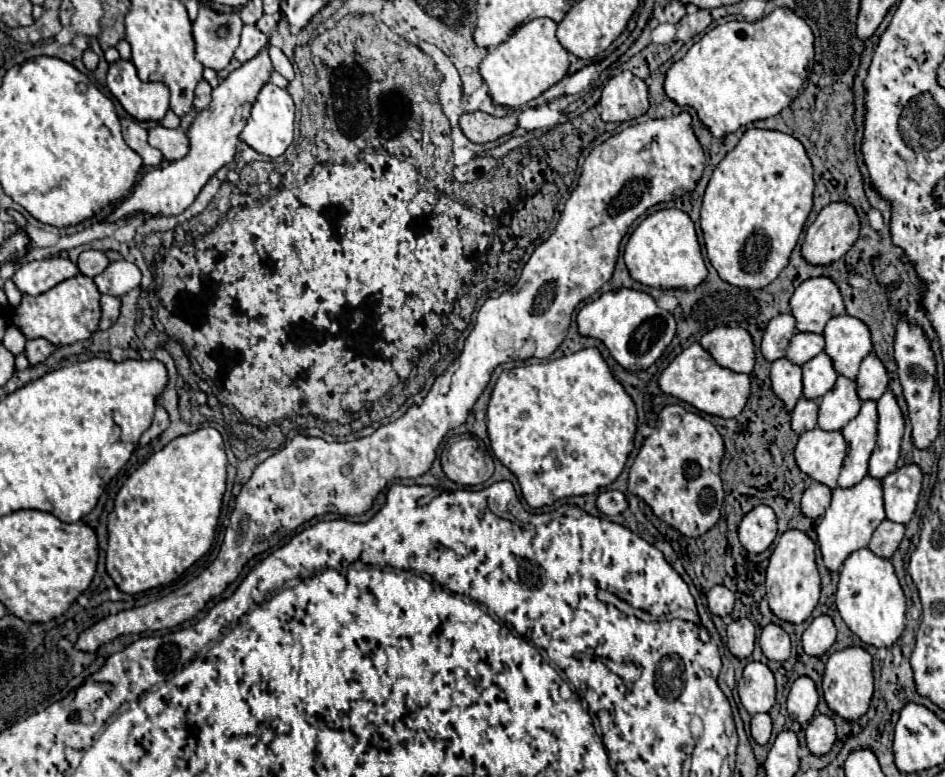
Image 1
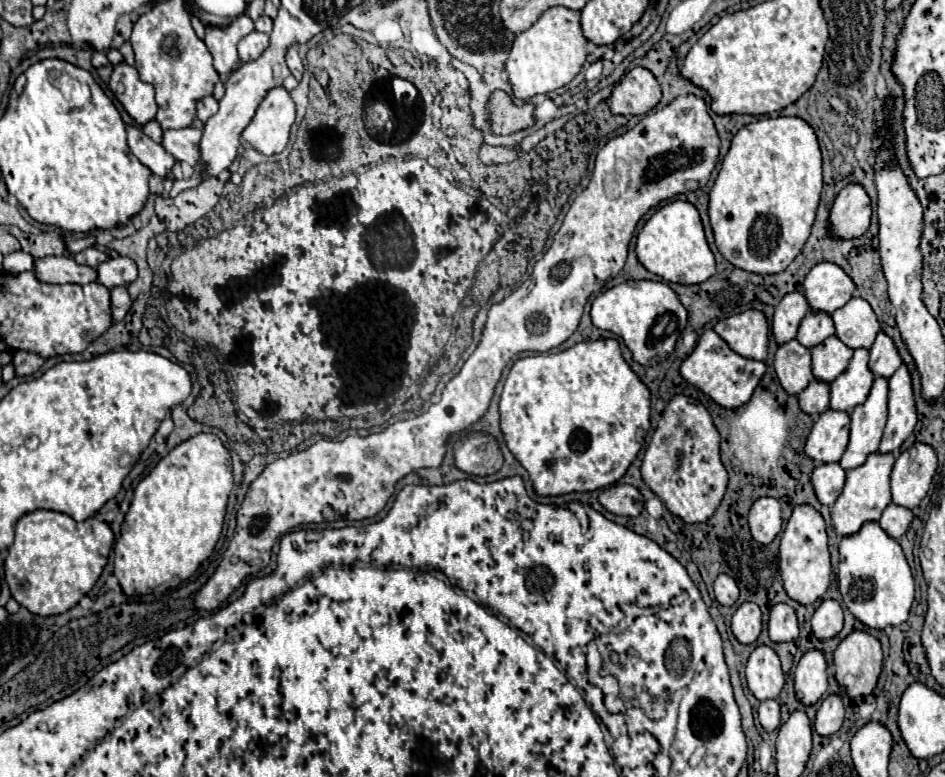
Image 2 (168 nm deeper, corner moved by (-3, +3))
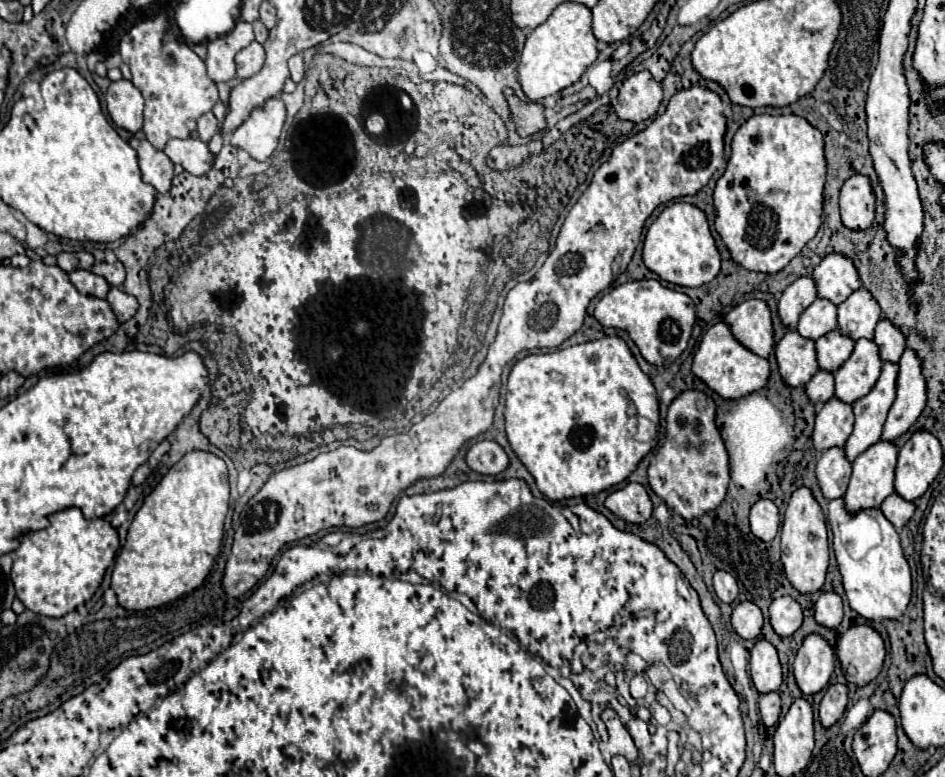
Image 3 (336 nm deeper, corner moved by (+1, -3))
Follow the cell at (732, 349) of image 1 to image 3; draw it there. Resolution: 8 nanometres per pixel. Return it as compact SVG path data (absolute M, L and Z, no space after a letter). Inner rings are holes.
M746 300L732 308L724 322L730 326L734 338L754 354L768 358L774 346L770 310L762 300Z

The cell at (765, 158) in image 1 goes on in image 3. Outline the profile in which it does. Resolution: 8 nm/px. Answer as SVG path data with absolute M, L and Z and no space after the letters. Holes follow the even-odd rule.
M760 114L744 122L732 140L732 154L724 174L714 188L716 232L728 248L732 260L750 272L780 272L816 236L822 214L822 190L826 182L824 138L804 118L796 114Z

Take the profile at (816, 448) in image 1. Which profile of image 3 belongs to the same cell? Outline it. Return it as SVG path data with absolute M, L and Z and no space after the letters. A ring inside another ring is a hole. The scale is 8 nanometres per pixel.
M838 398L828 400L816 414L816 426L812 434L814 448L818 452L824 452L828 448L842 448L852 432L852 424L852 406L840 402Z

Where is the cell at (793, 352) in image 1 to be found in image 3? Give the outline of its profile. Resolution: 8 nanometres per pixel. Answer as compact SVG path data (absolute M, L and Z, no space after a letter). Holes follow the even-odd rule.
M816 298L814 304L810 304L796 326L798 334L808 340L818 340L820 336L832 332L836 328L836 306L828 300Z

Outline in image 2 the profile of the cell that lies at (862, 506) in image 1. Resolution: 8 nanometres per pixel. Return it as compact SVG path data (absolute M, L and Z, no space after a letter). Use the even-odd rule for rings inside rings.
M874 452L866 458L866 462L862 466L856 466L848 472L844 490L842 490L840 498L836 500L836 504L832 506L832 522L834 522L834 528L840 536L858 532L860 524L864 524L864 520L878 520L880 512L892 502L890 472L892 472L894 460L896 460L894 454Z

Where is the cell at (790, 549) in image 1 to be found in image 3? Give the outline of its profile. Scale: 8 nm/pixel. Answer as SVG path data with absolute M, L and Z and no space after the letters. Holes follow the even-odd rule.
M798 488L784 514L782 522L782 566L786 572L788 582L800 594L818 592L826 580L828 570L828 538L826 538L826 524L818 502L814 500L808 488Z

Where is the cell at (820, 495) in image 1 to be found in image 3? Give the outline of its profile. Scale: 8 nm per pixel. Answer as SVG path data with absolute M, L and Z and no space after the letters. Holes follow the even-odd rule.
M842 448L826 450L816 464L816 478L826 500L842 498L852 474L852 464L846 460Z

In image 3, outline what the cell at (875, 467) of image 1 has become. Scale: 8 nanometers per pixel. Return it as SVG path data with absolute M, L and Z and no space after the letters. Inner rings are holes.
M904 350L898 368L896 400L884 424L884 442L894 442L898 436L908 432L926 406L926 382L920 372L920 360L916 354L912 350Z

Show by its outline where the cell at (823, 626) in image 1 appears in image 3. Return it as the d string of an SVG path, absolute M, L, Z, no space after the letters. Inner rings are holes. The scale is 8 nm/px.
M822 592L814 608L816 608L814 618L820 626L836 630L838 624L842 622L842 598L836 592Z

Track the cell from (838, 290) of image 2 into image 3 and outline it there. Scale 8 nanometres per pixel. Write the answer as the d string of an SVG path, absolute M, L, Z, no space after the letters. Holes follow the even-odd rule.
M828 254L812 272L816 282L818 298L830 300L832 304L844 302L854 290L860 288L858 272L854 264L842 254Z

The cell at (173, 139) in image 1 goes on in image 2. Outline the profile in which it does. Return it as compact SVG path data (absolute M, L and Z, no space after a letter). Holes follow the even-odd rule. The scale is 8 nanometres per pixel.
M192 126L180 130L166 130L162 146L178 162L188 162L190 166L196 166L200 160L200 138L202 130Z

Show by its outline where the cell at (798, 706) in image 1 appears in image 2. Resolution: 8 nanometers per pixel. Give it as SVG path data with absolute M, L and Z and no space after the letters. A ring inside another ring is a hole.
M808 650L794 672L794 682L796 682L796 698L804 704L810 706L822 698L822 694L828 688L828 664L824 658L822 650Z

